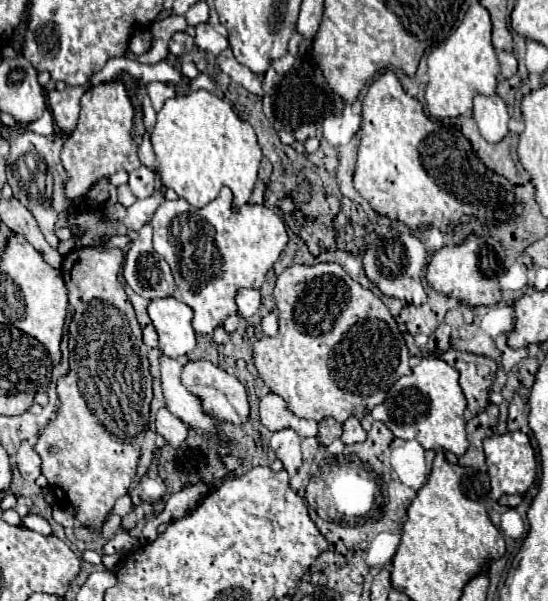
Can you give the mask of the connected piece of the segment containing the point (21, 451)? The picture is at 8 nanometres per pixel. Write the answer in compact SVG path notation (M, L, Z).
M22 442L16 454L16 466L26 480L36 480L40 476L40 456L28 442Z

